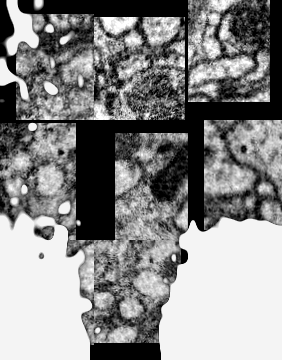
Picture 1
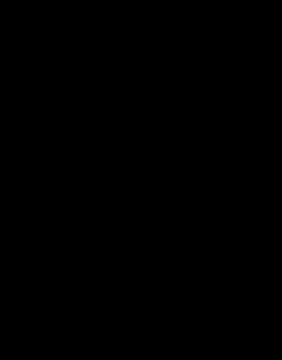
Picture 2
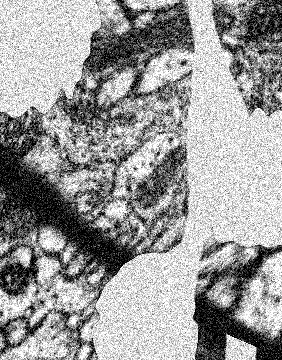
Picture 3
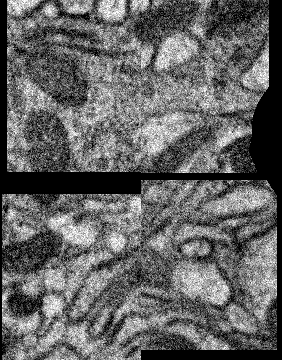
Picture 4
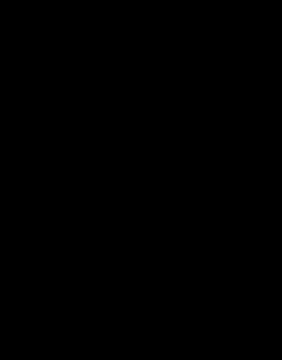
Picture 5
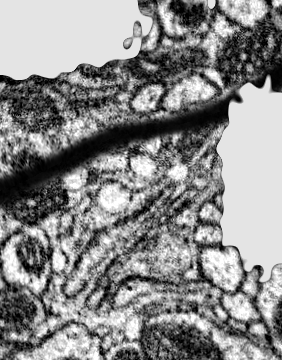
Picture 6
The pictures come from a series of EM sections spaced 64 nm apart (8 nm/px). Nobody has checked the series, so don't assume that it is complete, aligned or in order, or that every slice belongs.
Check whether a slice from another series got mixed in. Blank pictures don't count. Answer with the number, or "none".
none

